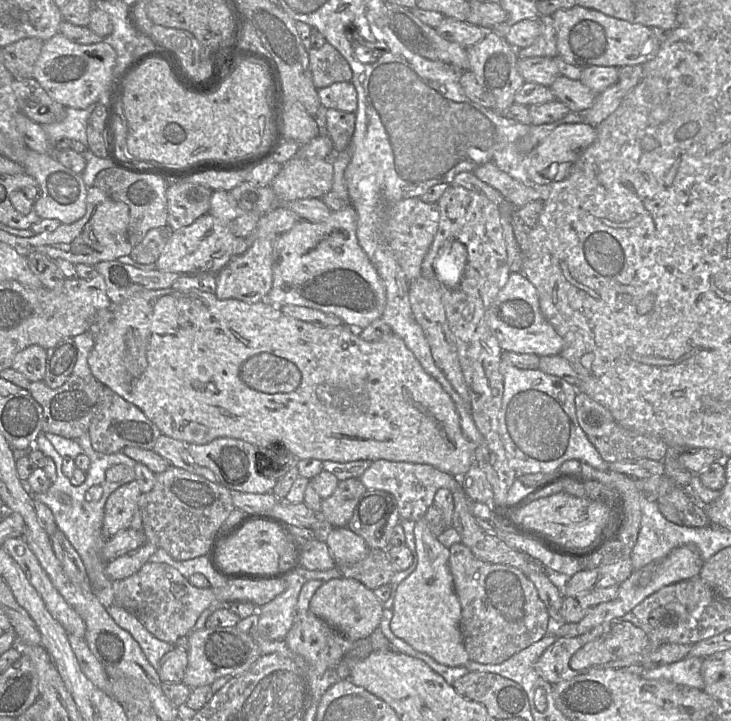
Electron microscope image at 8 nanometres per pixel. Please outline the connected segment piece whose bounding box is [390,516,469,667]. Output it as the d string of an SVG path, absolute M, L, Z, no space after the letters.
M424 516L415 522L414 536L418 564L397 587L390 628L395 636L439 664L465 667L469 655L460 630L461 604L449 569L450 551L431 533Z

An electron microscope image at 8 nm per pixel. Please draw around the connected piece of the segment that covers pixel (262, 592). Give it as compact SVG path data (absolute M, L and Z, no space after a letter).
M147 562L138 572L130 577L119 581L113 581L112 590L115 605L132 612L143 626L156 638L174 644L180 637L189 635L192 632L201 613L211 604L217 602L233 603L236 601L249 601L257 607L261 607L283 593L285 590L285 581L284 579L262 581L235 579L227 580L224 586L218 588L197 588L172 566L166 563Z

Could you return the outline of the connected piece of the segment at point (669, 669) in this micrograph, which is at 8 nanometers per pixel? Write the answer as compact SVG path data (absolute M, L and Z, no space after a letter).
M686 657L678 662L642 670L642 674L646 679L663 679L681 686L704 690L701 665L701 658Z

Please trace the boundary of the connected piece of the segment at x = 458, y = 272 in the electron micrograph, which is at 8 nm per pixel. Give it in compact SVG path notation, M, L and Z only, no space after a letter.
M448 240L440 249L433 268L438 281L454 289L461 280L467 262L467 248L458 240Z

